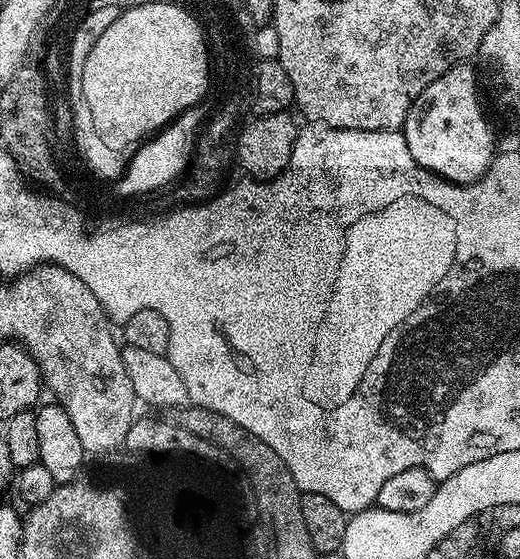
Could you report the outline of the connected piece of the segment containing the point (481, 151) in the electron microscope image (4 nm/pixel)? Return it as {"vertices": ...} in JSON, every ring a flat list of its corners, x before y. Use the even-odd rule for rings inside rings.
{"vertices":[[472,62,456,63,443,73,411,105,405,118,403,134,411,157,423,169,435,173,448,183,474,183,485,176,498,150,497,135,485,116,481,91,477,88,479,71],[497,147,497,148,496,148]]}

